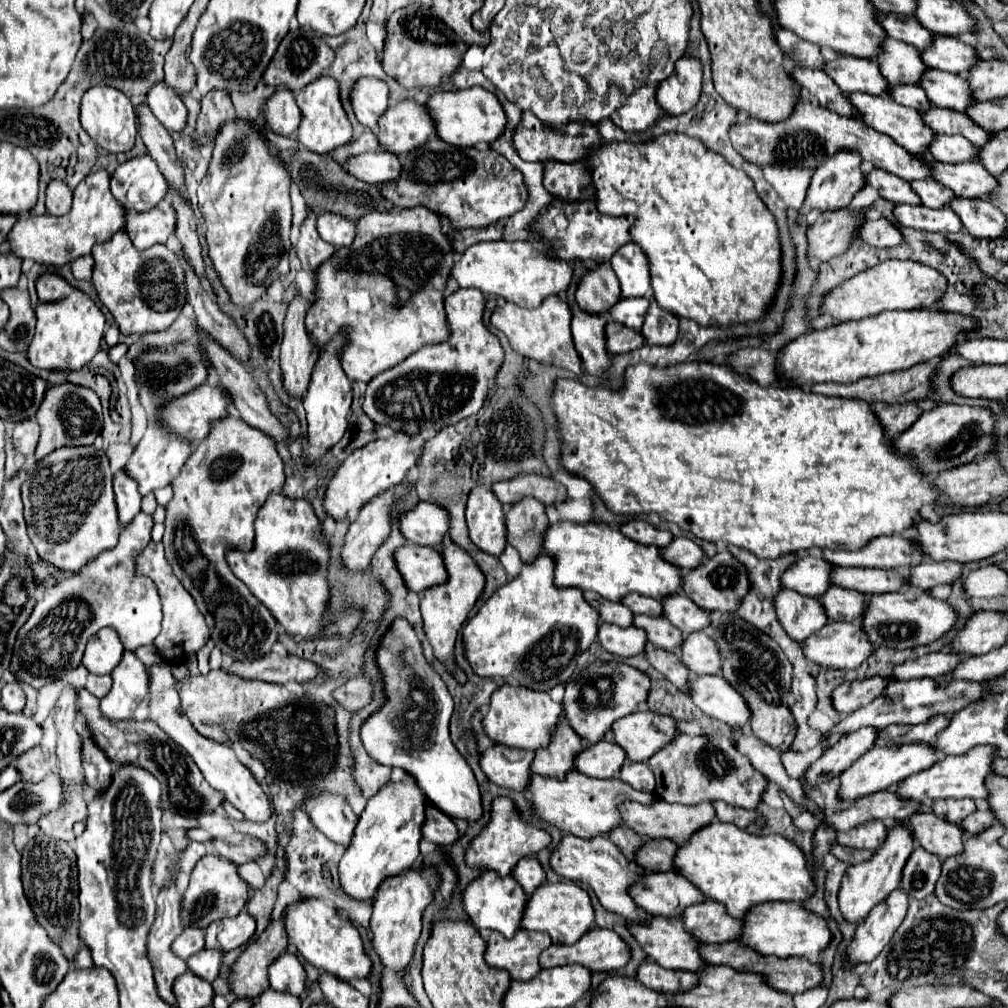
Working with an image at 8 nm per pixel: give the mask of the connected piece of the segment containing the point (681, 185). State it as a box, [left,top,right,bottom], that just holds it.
[588,133,782,327]

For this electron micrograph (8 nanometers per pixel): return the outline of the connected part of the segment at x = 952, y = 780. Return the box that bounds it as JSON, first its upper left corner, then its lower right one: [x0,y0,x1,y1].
[896,745,996,801]

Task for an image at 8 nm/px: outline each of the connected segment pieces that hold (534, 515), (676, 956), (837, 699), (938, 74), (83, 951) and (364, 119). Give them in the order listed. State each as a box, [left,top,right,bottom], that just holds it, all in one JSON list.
[[506,497,548,563],[630,917,706,971],[832,677,888,713],[920,69,976,113],[74,945,92,969],[352,77,388,133]]

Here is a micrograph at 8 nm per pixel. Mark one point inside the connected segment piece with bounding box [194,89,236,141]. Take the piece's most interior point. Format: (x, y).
(216, 107)

